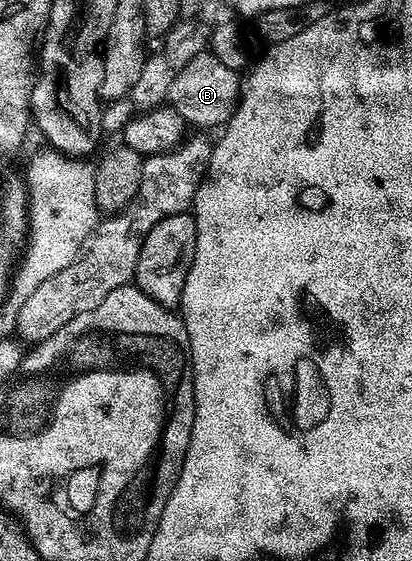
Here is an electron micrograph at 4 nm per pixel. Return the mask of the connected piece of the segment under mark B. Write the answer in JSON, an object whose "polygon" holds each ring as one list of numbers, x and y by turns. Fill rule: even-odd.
{"polygon":[[205,50,195,55,175,76,168,91,168,100,187,125,198,126,200,128,197,129,200,130,219,129,227,124,240,105,241,91,241,73,230,66,222,66,222,62,218,62,218,58,210,50]]}

